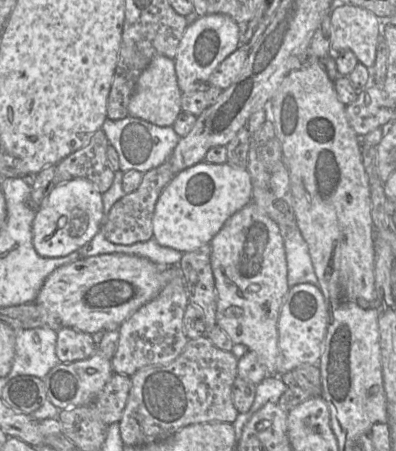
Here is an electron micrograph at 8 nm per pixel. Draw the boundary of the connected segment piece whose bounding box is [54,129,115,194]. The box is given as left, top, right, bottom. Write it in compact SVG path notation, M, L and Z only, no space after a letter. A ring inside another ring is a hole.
M102 129L96 131L89 142L56 164L54 184L84 178L105 193L112 185L115 171L107 159L108 138Z

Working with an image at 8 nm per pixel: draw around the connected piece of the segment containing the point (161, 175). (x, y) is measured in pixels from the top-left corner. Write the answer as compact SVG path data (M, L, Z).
M165 162L157 168L144 173L137 190L130 194L125 194L110 209L102 226L106 239L114 244L121 245L132 245L152 239L152 221L157 200L174 176L169 162Z

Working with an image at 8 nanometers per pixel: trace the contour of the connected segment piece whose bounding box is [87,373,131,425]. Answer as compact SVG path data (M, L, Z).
M113 373L97 398L87 406L91 406L95 411L95 417L105 424L119 422L130 388L131 378L129 376Z

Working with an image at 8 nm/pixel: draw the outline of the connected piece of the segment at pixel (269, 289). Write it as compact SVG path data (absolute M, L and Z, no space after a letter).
M252 201L244 208L233 214L223 225L220 231L214 236L210 242L211 247L211 268L215 280L216 298L217 298L217 326L219 326L231 339L233 344L242 344L248 348L250 352L254 352L260 363L267 370L267 376L278 376L276 372L276 361L279 356L278 347L278 319L280 310L286 295L289 291L287 282L287 262L284 248L284 240L282 233L277 224L266 216L260 208Z

